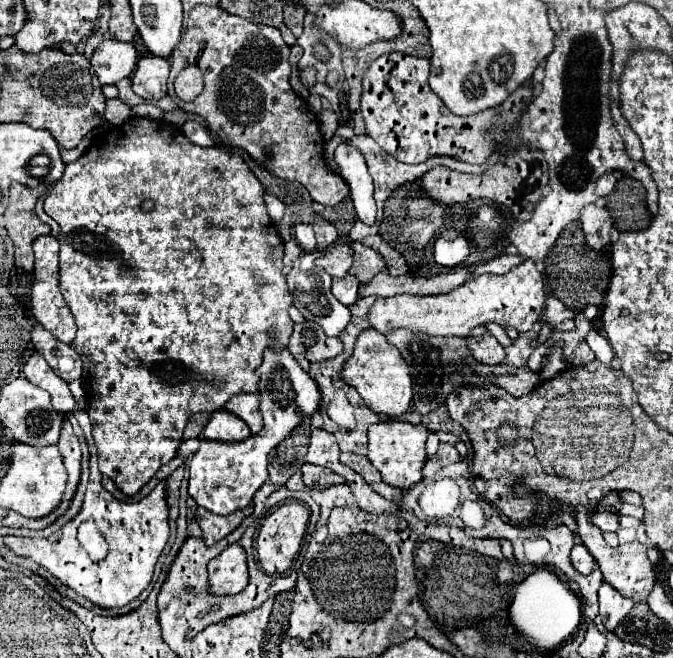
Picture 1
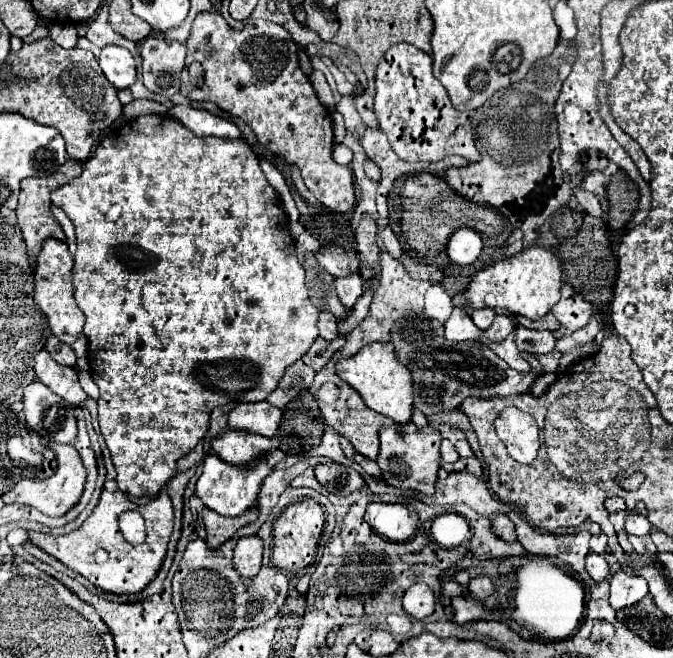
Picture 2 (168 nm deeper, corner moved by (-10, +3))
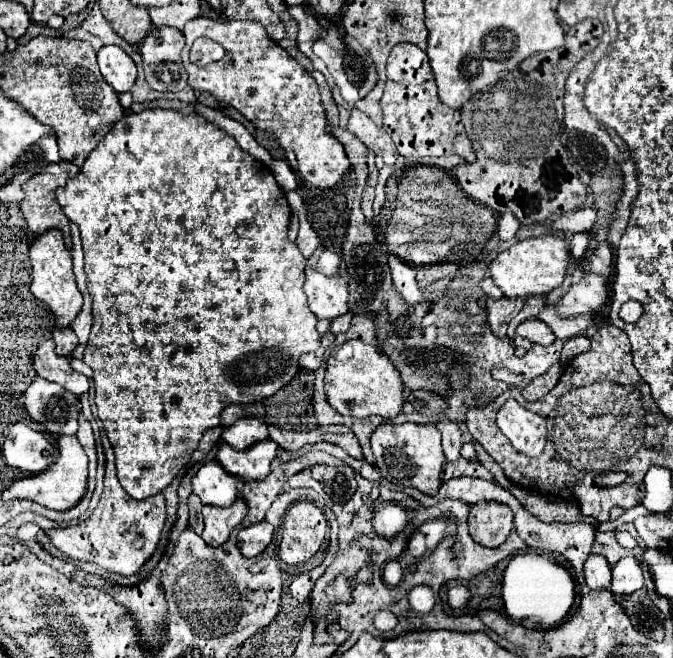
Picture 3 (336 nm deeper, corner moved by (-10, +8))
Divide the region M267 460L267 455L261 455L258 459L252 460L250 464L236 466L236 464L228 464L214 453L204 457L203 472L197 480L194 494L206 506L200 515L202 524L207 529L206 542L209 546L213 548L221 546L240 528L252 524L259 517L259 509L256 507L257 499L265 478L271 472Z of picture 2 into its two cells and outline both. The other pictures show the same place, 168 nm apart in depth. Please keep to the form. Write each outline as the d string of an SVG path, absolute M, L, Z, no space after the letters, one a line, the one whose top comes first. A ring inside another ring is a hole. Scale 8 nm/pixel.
M214 453L209 454L202 461L203 472L197 480L194 494L202 500L204 506L220 516L240 516L257 503L260 488L271 472L267 460L267 455L261 455L258 459L252 460L250 464L236 466L236 464L228 464Z
M253 505L247 512L240 516L226 517L220 516L210 508L203 508L201 521L207 529L206 542L209 546L217 548L232 538L243 526L248 526L259 517L259 509Z

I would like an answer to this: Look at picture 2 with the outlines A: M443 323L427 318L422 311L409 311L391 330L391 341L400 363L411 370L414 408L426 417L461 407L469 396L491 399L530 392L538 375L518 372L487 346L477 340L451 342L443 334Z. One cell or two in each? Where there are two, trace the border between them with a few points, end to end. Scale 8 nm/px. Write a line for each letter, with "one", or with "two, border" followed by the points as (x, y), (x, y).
A: one

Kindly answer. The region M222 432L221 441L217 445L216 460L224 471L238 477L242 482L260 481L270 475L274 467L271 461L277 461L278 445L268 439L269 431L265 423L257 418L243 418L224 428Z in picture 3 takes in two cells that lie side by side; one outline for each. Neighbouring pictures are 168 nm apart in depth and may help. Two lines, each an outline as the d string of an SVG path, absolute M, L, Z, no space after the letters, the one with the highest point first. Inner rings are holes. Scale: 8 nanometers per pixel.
M243 418L224 428L221 441L237 451L248 449L269 437L267 425L257 418Z
M264 439L243 451L237 451L220 441L217 445L217 458L224 471L238 477L242 482L260 481L268 477L277 461L278 445L271 439Z

